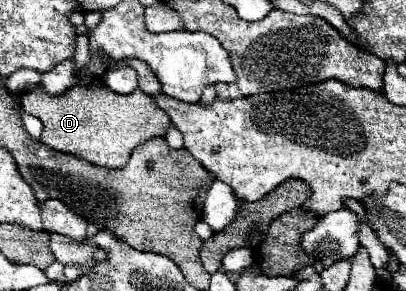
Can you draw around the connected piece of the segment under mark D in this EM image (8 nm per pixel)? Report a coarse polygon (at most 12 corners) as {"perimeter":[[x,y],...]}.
{"perimeter":[[102,77],[64,95],[40,87],[22,109],[40,141],[98,167],[120,169],[162,137],[170,119],[136,89]]}

